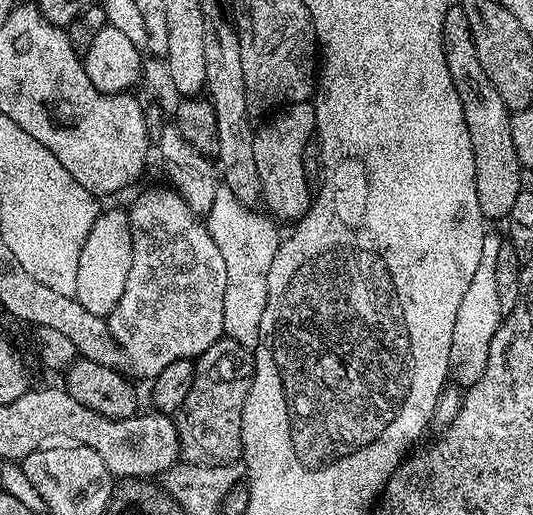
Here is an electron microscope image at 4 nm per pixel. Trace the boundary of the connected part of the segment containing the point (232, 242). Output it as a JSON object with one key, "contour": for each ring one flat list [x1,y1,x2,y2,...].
{"contour":[[220,186,216,190,216,202,212,202,212,210,206,213,204,223,212,234,212,242,216,242,224,257,224,266,228,266,222,327,225,339,235,340,240,346,253,350,258,347,260,318,264,318,264,306,268,302,268,270,272,258,276,258,280,235,269,215,253,216,250,212,251,209,242,204,232,190]]}

